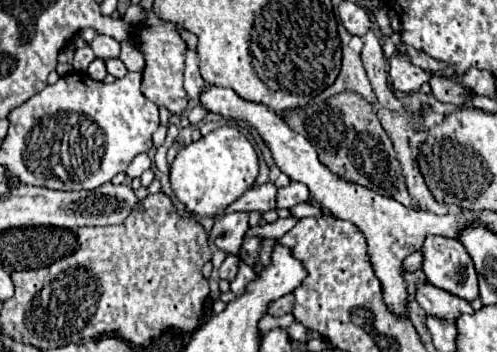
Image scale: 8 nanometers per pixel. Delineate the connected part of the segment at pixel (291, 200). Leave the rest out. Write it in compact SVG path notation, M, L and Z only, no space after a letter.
M290 182L288 186L278 190L278 194L276 194L276 206L278 208L292 208L292 206L296 206L300 202L306 202L308 196L310 196L310 192L308 192L308 188L304 184Z

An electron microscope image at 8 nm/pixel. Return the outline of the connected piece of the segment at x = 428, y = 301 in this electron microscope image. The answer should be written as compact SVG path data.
M424 284L418 290L416 300L426 312L432 312L432 316L440 316L440 320L456 320L456 316L474 312L466 300L452 296L432 284Z

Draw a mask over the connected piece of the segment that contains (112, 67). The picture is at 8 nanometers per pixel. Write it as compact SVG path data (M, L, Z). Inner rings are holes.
M106 60L106 70L108 70L108 74L112 74L114 78L120 78L120 76L126 76L126 74L128 74L126 66L122 64L122 60Z

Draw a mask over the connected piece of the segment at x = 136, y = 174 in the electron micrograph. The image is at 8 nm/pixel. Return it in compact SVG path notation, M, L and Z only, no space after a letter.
M138 154L138 156L132 160L132 164L128 166L126 176L128 176L128 178L140 178L140 176L150 168L150 164L152 164L152 160L148 158L148 154Z

